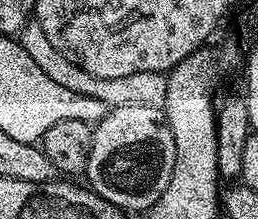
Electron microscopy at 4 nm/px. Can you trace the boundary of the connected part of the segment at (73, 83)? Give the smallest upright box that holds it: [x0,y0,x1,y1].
[17,23,167,109]

